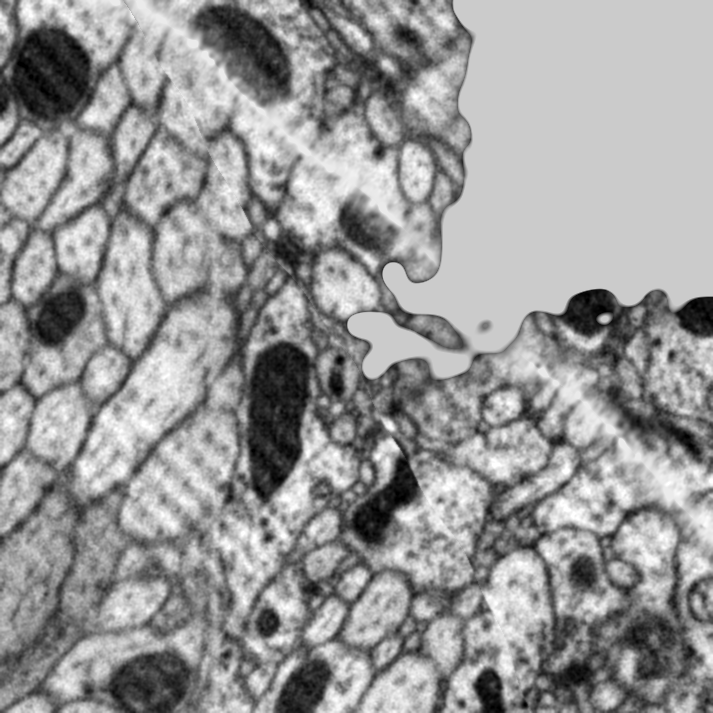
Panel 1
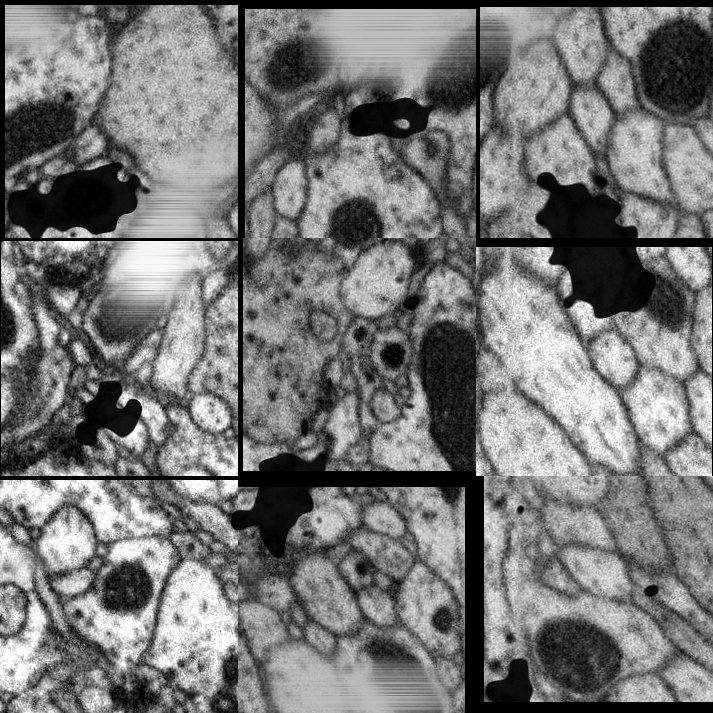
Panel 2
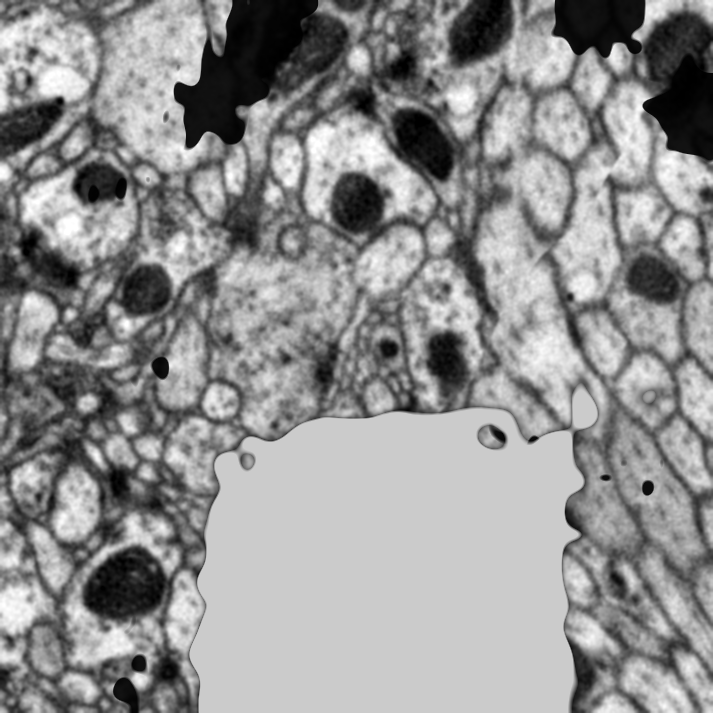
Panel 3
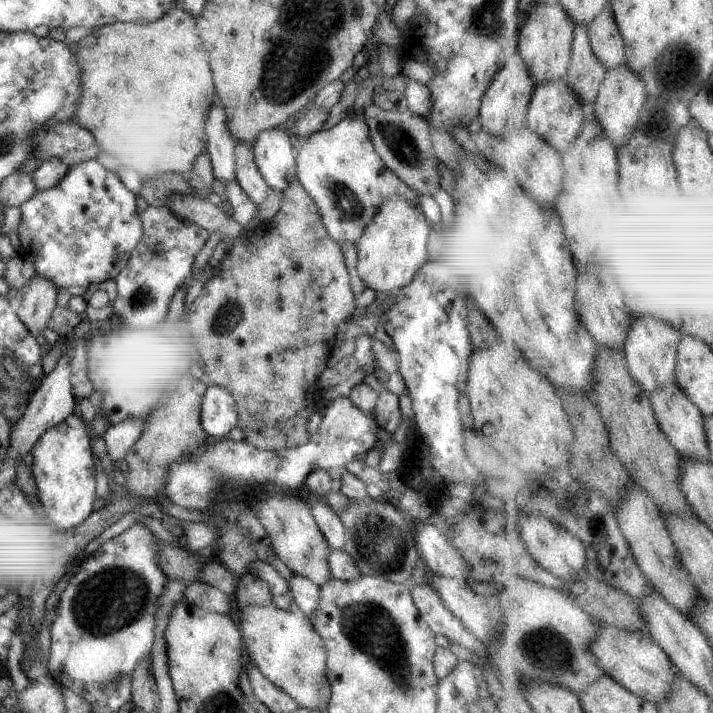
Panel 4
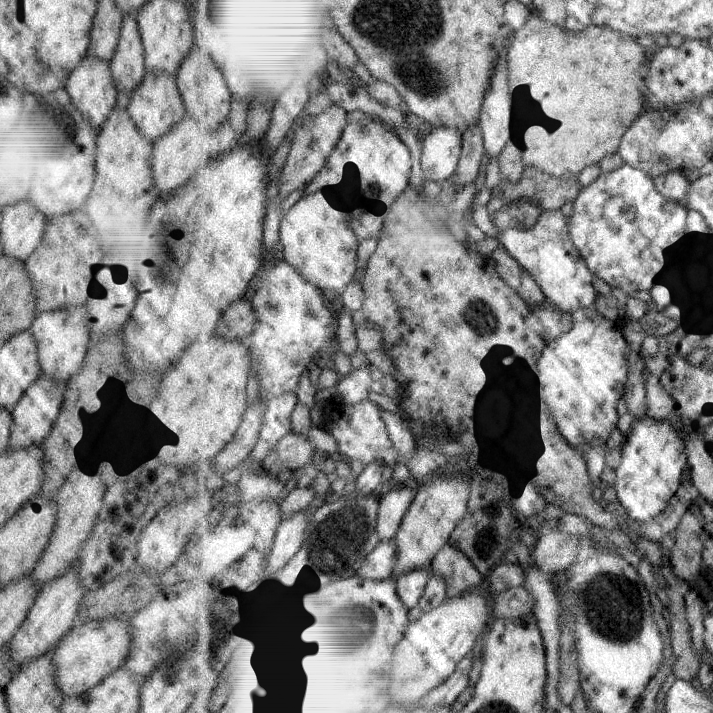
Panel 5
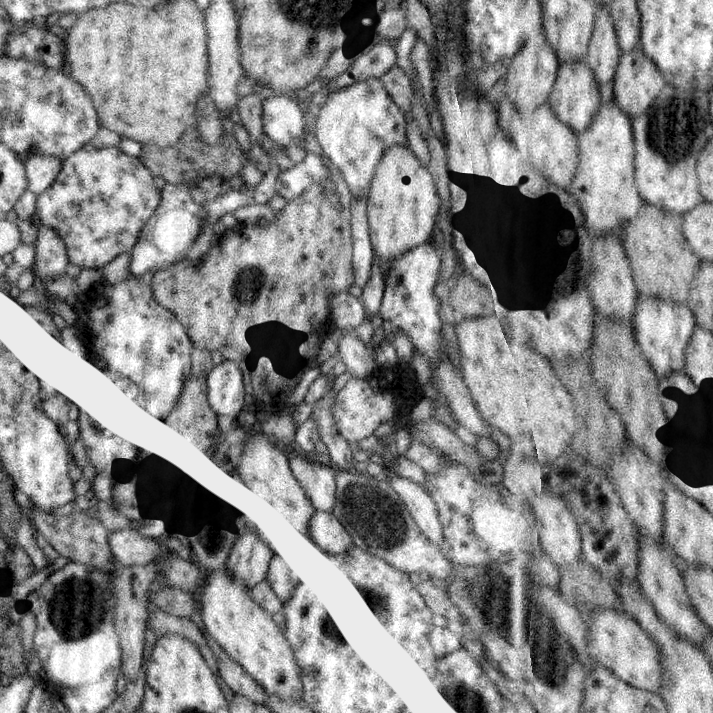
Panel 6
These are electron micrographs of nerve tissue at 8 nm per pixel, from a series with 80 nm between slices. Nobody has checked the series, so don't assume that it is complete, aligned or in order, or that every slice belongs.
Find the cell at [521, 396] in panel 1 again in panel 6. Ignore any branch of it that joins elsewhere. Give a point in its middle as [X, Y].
[225, 394]

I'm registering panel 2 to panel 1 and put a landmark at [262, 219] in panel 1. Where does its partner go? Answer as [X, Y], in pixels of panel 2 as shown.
[457, 233]

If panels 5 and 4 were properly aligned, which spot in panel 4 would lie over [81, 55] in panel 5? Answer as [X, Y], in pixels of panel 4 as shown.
[631, 55]

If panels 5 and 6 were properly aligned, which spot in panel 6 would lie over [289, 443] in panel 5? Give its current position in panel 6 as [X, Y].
[426, 421]

